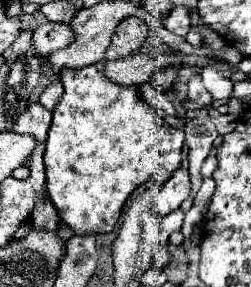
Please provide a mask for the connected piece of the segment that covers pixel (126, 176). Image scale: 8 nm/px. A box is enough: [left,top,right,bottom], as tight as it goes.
[45,63,161,235]

